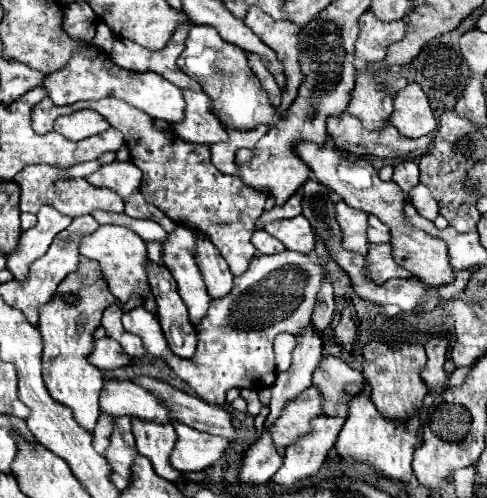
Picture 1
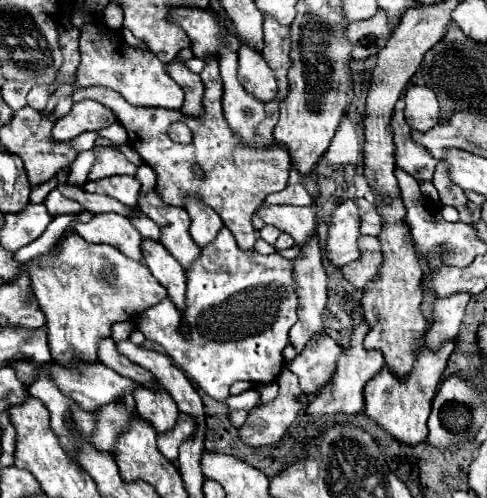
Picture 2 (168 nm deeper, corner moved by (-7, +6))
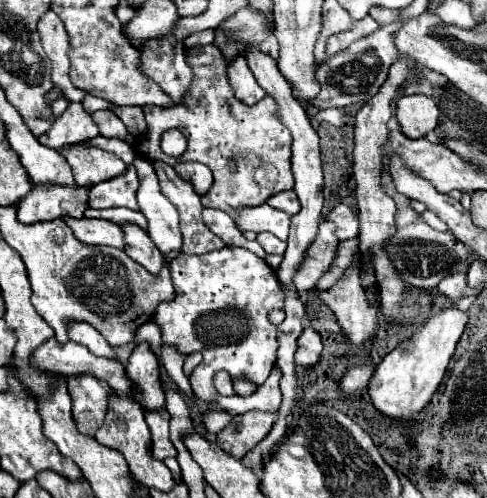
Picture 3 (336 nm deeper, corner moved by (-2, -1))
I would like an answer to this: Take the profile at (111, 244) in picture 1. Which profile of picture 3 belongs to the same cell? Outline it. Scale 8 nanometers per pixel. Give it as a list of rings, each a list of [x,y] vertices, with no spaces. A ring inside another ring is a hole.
[[[64,219],[74,237],[86,245],[110,245],[124,249],[124,231],[108,219]]]

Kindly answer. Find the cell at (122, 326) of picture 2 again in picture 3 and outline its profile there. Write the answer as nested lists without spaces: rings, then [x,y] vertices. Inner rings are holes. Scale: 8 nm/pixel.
[[[152,321],[144,323],[144,325],[134,333],[134,341],[136,341],[136,343],[148,343],[154,353],[158,353],[158,351],[160,351],[160,345],[162,345],[160,335],[158,335],[158,329],[154,329]]]

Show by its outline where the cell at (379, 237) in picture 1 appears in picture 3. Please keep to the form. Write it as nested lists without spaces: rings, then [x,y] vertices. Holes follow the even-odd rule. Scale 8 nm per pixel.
[[[340,203],[340,205],[336,205],[336,207],[328,213],[326,219],[330,219],[330,221],[336,223],[336,235],[338,235],[338,239],[344,241],[344,239],[354,239],[354,237],[358,237],[358,225],[360,225],[358,209]]]

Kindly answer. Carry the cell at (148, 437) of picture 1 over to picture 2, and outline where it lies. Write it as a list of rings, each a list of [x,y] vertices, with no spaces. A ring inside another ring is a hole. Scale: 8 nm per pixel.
[[[139,386],[139,392],[133,392],[133,398],[135,398],[137,414],[149,420],[157,432],[165,432],[173,428],[179,410],[175,400],[169,396],[169,392],[165,392],[163,388],[155,392],[155,388]]]

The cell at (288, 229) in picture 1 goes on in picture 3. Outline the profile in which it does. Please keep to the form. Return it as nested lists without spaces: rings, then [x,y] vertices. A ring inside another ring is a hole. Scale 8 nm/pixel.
[[[268,203],[250,207],[246,211],[240,211],[240,217],[236,221],[236,227],[240,231],[270,231],[278,239],[286,241],[288,239],[288,227],[290,227],[290,215],[286,215],[280,209],[272,209]]]

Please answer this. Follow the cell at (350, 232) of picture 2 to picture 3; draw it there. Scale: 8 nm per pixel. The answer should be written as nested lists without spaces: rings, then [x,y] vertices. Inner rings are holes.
[[[322,221],[318,227],[314,247],[310,247],[310,255],[306,257],[306,267],[302,267],[302,271],[298,271],[298,279],[294,279],[294,283],[298,283],[298,291],[308,291],[318,283],[318,279],[334,263],[338,245],[340,241],[334,233],[334,223]]]

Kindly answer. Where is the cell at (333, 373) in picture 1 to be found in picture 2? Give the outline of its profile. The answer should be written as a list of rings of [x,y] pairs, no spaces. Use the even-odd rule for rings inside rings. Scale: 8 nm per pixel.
[[[323,332],[323,336],[315,336],[315,340],[303,348],[303,354],[287,366],[299,378],[303,392],[307,396],[315,396],[331,380],[337,364],[335,358],[339,358],[339,354],[343,354],[343,348]]]

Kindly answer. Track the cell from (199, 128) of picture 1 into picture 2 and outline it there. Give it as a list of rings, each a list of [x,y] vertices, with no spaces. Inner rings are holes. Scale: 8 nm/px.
[[[173,60],[167,64],[167,74],[183,88],[185,92],[185,104],[181,108],[183,114],[199,116],[203,112],[203,82],[199,74],[191,72],[183,60]]]

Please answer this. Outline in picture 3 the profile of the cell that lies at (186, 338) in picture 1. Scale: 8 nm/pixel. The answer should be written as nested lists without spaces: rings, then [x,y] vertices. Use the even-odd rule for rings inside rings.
[[[124,225],[122,229],[126,235],[124,251],[128,253],[128,257],[132,257],[136,263],[148,269],[152,275],[158,275],[158,271],[166,265],[166,259],[162,259],[162,253],[154,247],[146,231],[136,225]]]

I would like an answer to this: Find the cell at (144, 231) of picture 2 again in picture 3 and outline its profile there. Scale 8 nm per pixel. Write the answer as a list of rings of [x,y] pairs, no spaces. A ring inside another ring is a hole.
[[[86,209],[84,217],[104,217],[104,219],[110,219],[118,225],[132,223],[132,225],[138,225],[138,227],[146,229],[146,217],[142,217],[140,211],[130,211],[130,209],[102,209],[102,211]]]

